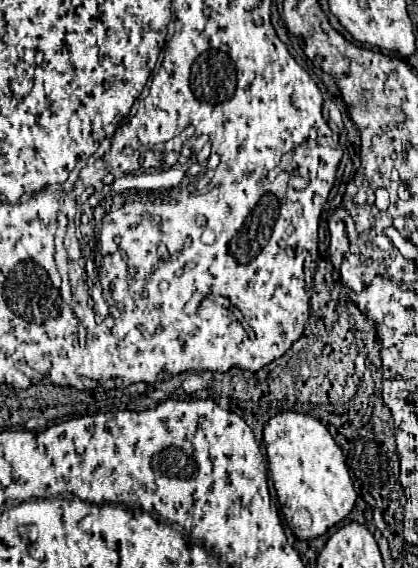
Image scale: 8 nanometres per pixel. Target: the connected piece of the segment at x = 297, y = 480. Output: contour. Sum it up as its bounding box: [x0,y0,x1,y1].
[263,412,357,540]

